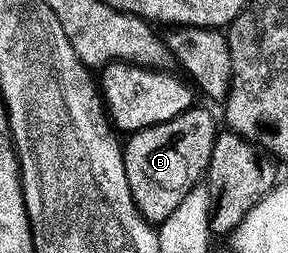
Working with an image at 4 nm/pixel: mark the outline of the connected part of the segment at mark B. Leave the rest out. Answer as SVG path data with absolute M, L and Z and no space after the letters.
M191 107L175 119L164 121L128 134L121 158L129 184L129 194L142 217L150 223L163 222L179 203L183 202L194 185L202 180L209 167L211 147L215 143L219 126L205 109Z

